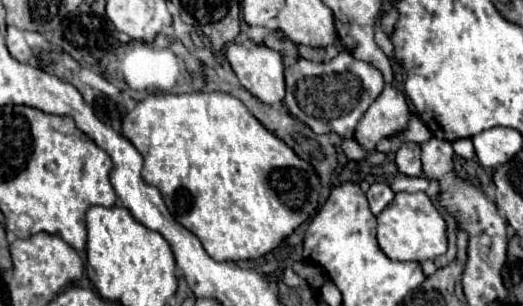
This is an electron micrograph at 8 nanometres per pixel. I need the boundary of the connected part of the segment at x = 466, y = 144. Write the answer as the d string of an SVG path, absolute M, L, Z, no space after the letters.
M456 139L452 143L456 155L464 157L464 159L472 159L474 157L474 145L472 145L472 139Z

